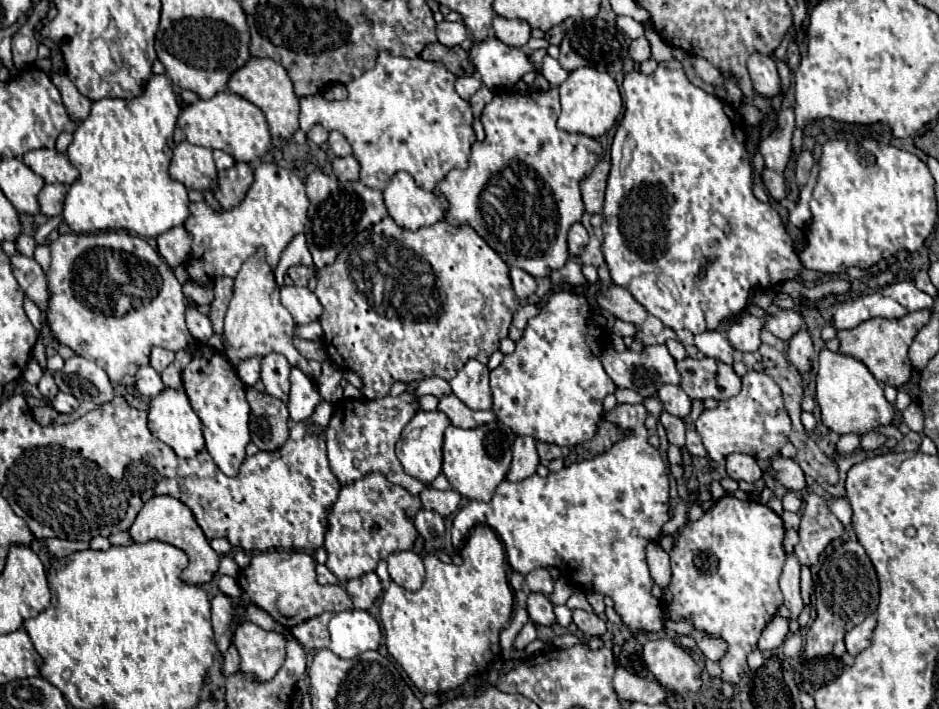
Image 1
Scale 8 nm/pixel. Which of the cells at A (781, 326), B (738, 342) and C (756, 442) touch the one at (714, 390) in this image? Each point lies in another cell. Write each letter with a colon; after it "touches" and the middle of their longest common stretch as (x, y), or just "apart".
A: apart
B: apart
C: touches (736, 394)

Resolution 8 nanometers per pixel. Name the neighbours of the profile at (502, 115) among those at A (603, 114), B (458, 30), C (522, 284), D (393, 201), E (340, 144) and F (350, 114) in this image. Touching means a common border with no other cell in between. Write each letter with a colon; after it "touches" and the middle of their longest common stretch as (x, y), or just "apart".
A: touches (566, 130)
B: apart
C: touches (525, 271)
D: touches (444, 201)
E: apart
F: touches (456, 167)

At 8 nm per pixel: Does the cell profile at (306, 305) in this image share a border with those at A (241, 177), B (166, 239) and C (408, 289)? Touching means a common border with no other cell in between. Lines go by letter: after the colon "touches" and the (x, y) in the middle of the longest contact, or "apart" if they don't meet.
A: apart
B: apart
C: touches (319, 302)

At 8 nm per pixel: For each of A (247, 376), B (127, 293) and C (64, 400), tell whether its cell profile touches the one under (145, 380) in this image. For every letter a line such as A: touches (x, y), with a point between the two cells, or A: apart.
A: apart
B: touches (137, 371)
C: apart

